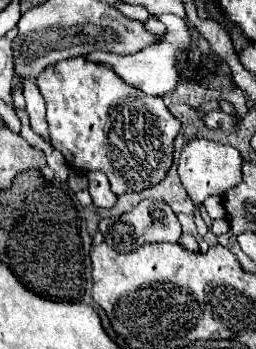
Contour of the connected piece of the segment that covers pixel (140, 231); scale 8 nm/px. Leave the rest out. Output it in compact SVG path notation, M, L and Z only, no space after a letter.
M146 198L142 200L132 212L122 214L118 218L102 218L100 220L100 232L104 236L104 242L114 248L116 252L128 254L134 248L140 248L144 244L152 244L152 242L176 242L182 236L182 226L174 214L174 210L162 202L162 200L154 200L154 198Z

